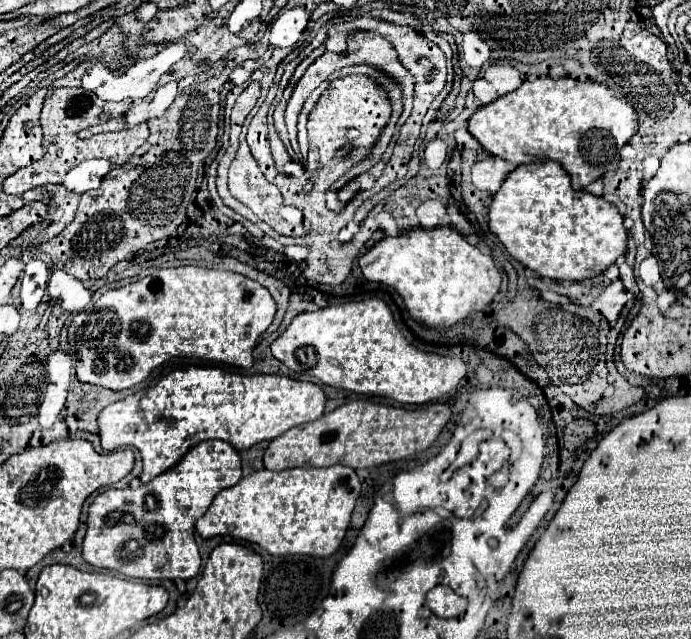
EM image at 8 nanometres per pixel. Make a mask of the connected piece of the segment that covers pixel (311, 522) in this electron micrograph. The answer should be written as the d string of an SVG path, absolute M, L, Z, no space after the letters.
M329 466L329 468L289 468L283 472L271 470L257 470L245 478L241 478L235 486L221 490L213 504L209 506L207 514L199 518L195 524L197 532L203 538L211 536L233 536L239 540L249 540L265 548L271 556L285 556L285 554L307 554L315 558L331 556L345 538L349 518L357 496L361 492L359 478L353 468L349 466Z

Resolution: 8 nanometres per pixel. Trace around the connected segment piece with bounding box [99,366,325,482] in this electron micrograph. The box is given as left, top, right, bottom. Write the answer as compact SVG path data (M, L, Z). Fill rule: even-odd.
M189 366L189 368L185 368L185 370L173 370L171 374L163 376L163 378L161 378L155 386L151 386L151 388L143 388L143 390L139 390L139 392L127 396L127 398L123 398L123 400L119 400L119 402L113 402L113 404L105 406L103 412L99 414L99 436L101 436L101 446L103 446L103 450L117 450L117 448L121 448L121 446L135 446L135 448L141 452L141 456L143 456L143 474L141 474L141 482L149 482L149 480L153 480L155 476L159 476L159 474L163 474L165 470L169 470L171 466L175 466L175 464L187 454L187 450L189 450L193 444L199 444L199 442L203 442L203 440L215 440L215 438L217 438L217 440L225 440L225 442L233 444L235 450L245 450L245 448L251 448L251 446L255 446L255 444L259 444L259 442L263 442L263 440L273 440L273 438L277 438L281 432L287 432L287 430L293 428L293 426L305 424L305 422L309 422L309 420L317 420L317 418L323 414L323 408L325 408L325 394L323 394L321 386L317 386L317 384L313 384L313 382L299 382L299 380L293 380L293 378L289 378L289 376L279 376L279 374L251 374L251 376L249 376L249 374L227 374L227 372L223 372L221 368L213 368L213 366Z

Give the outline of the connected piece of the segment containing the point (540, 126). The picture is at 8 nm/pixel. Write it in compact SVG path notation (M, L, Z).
M539 76L537 80L525 80L517 90L497 98L491 104L481 106L469 118L471 136L493 156L511 162L513 166L531 164L537 160L555 160L573 180L573 188L583 190L589 182L601 178L611 172L619 164L619 150L627 144L627 140L637 132L637 112L627 102L623 94L617 90L609 90L603 84L593 80L577 80L577 78L551 78Z

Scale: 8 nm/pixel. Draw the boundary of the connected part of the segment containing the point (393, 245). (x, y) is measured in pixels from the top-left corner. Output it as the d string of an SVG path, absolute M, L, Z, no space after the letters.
M439 226L439 228L413 228L401 232L393 238L379 240L367 254L359 258L359 268L369 282L381 282L397 290L403 298L411 318L423 322L427 326L453 326L455 322L463 320L471 312L483 310L491 304L495 294L501 286L501 274L493 264L489 254L483 254L477 246L469 244L467 238L453 226Z

